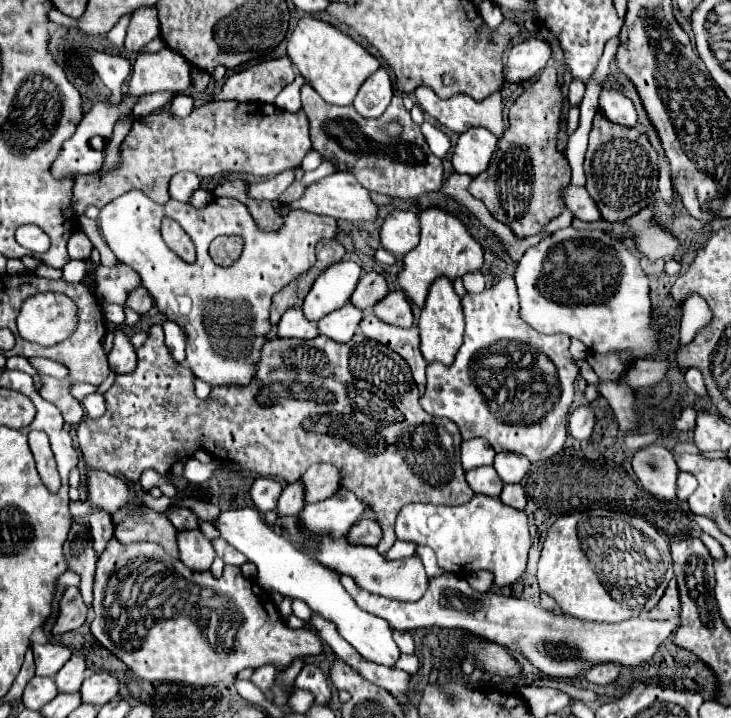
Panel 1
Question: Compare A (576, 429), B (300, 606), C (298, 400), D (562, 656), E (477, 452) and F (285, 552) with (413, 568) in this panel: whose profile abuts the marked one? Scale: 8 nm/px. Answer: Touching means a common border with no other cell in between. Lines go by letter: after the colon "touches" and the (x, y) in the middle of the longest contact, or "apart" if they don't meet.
A: apart
B: apart
C: touches (379, 551)
D: touches (384, 595)
E: apart
F: touches (327, 567)

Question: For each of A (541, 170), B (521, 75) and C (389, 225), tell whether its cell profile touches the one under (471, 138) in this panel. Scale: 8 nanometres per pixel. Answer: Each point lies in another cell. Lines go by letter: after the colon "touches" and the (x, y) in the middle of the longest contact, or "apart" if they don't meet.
A: touches (489, 160)
B: apart
C: apart

